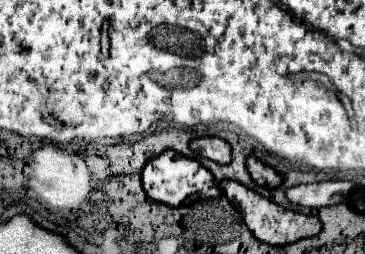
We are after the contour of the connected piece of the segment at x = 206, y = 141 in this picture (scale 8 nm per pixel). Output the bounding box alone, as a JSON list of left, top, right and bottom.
[191,137,231,163]

